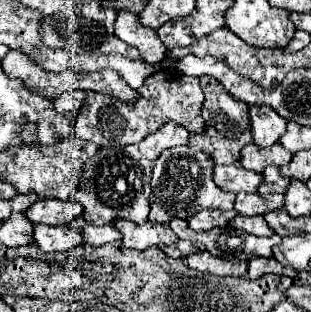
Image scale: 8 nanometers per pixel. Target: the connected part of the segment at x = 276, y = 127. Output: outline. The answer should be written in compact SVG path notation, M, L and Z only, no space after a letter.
M251 106L251 132L253 142L259 148L273 146L285 132L287 120L283 120L273 108Z

